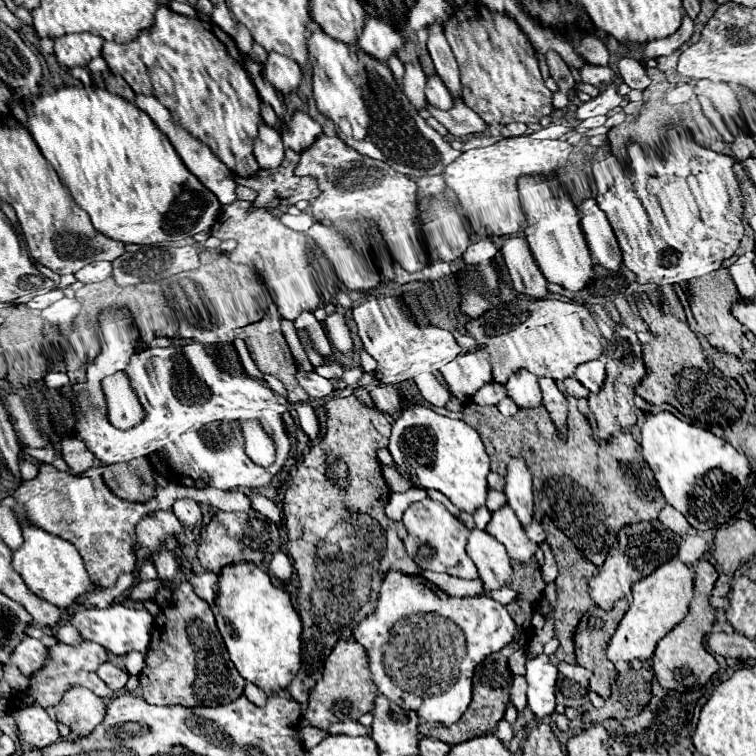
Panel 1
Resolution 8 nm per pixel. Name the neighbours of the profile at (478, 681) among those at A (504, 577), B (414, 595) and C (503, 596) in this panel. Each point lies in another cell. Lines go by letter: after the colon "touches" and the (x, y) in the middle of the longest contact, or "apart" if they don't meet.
A: apart
B: touches (471, 689)
C: apart

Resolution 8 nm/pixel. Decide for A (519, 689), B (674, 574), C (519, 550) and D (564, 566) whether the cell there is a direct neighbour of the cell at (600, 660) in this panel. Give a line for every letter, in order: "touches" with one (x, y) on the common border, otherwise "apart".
A: apart
B: touches (615, 631)
C: apart
D: touches (575, 630)

